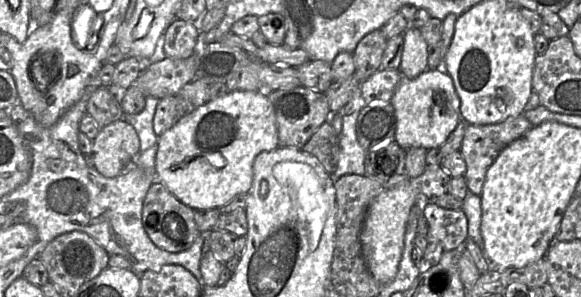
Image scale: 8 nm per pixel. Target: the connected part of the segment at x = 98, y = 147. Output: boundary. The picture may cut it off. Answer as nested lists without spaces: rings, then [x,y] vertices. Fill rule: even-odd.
[[[119,120],[102,128],[93,140],[93,168],[106,178],[119,176],[140,153],[134,127]]]

